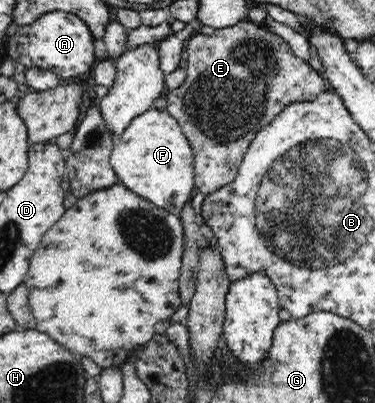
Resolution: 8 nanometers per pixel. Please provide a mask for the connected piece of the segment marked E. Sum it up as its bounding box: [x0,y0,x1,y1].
[164,19,329,196]

